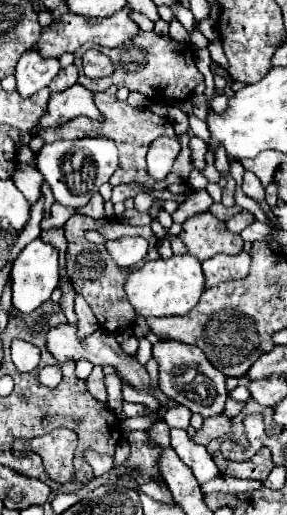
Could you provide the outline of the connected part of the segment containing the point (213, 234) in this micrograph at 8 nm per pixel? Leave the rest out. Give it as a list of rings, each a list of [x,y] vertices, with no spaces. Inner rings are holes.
[[[211,212],[191,216],[183,222],[179,234],[187,252],[197,256],[201,262],[213,258],[215,254],[239,254],[243,250],[243,240],[239,234],[231,234],[225,222],[217,220]]]

